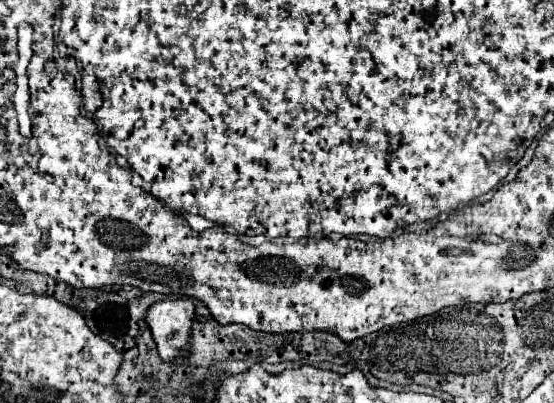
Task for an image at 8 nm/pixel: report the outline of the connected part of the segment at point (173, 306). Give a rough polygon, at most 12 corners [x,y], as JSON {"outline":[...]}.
{"outline":[[161,299],[145,321],[163,361],[187,351],[193,303]]}

